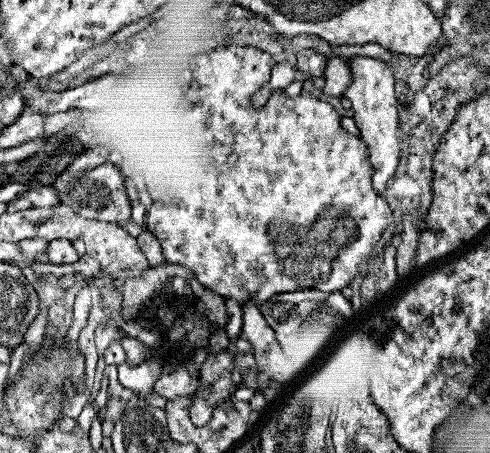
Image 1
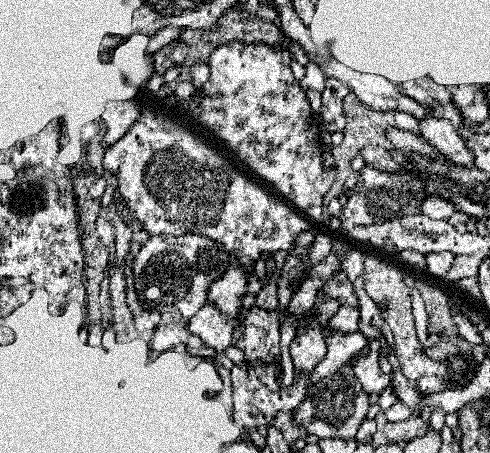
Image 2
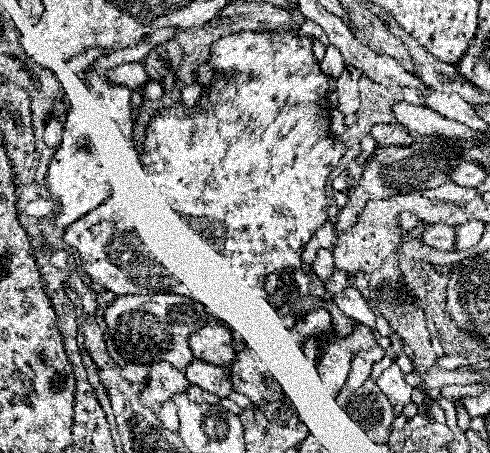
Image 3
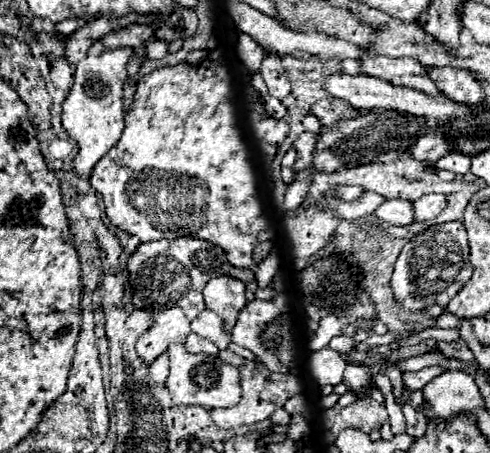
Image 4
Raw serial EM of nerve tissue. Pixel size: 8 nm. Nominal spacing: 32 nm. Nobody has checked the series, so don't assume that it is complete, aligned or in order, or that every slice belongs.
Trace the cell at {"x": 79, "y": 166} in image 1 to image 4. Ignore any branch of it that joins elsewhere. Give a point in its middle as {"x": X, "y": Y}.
{"x": 331, "y": 111}

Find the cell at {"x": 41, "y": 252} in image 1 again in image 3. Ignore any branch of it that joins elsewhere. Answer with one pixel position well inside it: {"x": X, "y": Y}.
{"x": 467, "y": 237}

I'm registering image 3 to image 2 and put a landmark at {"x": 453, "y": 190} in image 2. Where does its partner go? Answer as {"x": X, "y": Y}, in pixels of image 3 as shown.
{"x": 476, "y": 157}

